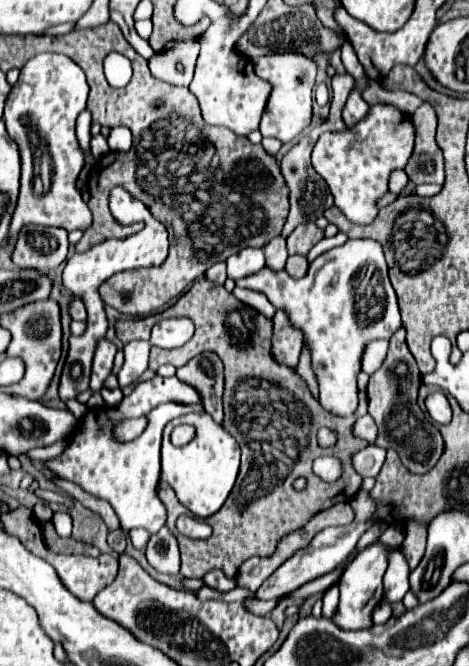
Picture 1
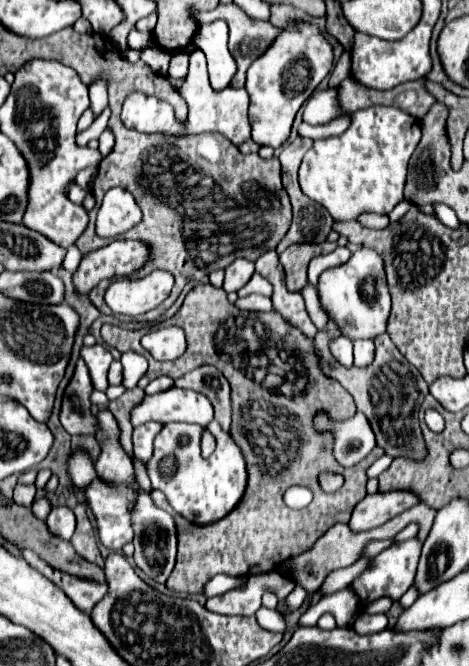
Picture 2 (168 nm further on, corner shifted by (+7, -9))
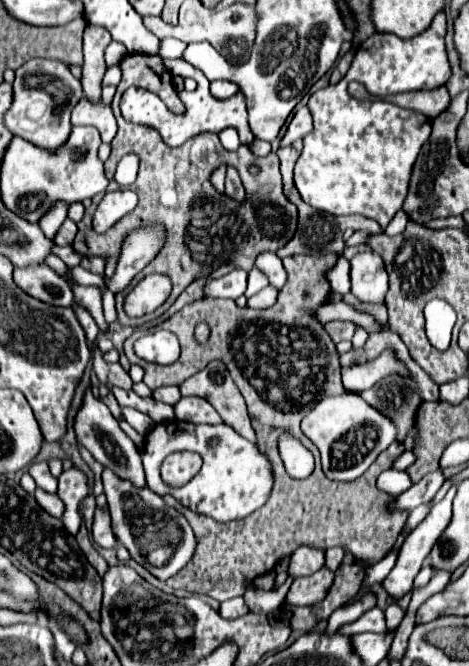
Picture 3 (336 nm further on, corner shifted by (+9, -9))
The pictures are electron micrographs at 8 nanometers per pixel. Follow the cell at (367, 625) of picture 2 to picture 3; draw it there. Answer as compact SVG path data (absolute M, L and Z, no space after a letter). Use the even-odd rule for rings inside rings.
M392 602L388 608L386 608L386 624L390 630L396 630L400 626L400 620L404 618L404 612L406 610L400 610L400 606L396 602Z

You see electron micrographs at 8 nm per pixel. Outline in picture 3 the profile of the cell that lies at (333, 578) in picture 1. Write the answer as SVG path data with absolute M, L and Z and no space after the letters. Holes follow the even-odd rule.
M430 503L422 504L420 505L420 507L417 507L414 510L412 510L408 516L406 526L403 528L402 533L410 532L414 528L416 528L416 526L426 518L430 510L431 510Z

